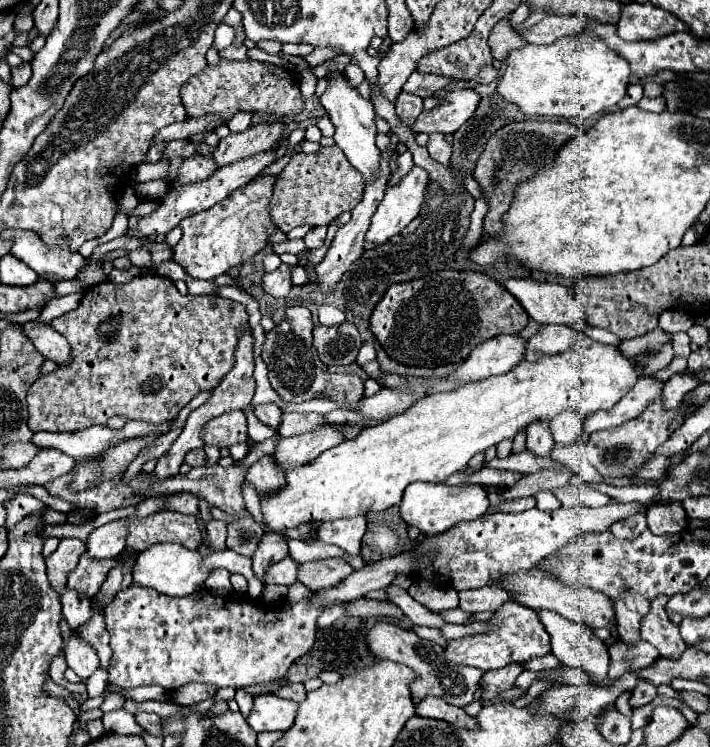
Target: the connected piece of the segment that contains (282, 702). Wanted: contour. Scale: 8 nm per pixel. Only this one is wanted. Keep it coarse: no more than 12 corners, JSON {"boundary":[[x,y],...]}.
{"boundary":[[255,697],[247,719],[253,731],[287,731],[297,717],[295,701]]}

